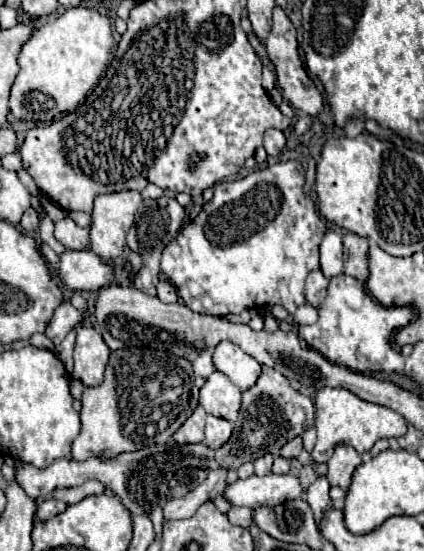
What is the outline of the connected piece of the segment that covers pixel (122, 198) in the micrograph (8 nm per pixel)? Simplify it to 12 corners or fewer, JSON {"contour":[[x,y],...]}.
{"contour":[[139,191],[99,195],[91,251],[121,257],[141,205]]}

